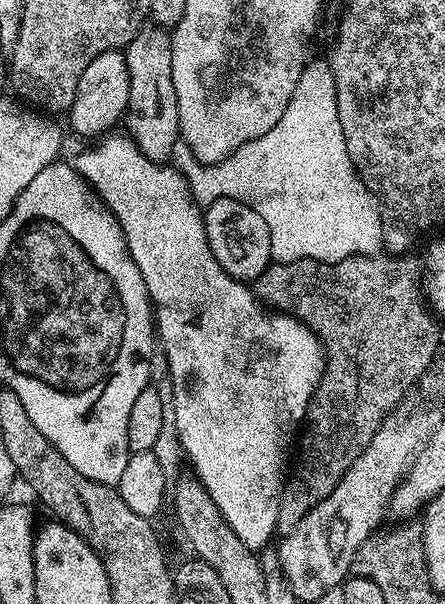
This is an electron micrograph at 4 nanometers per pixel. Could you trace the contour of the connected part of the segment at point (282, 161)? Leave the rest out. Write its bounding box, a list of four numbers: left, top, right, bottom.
[172,58,383,263]

